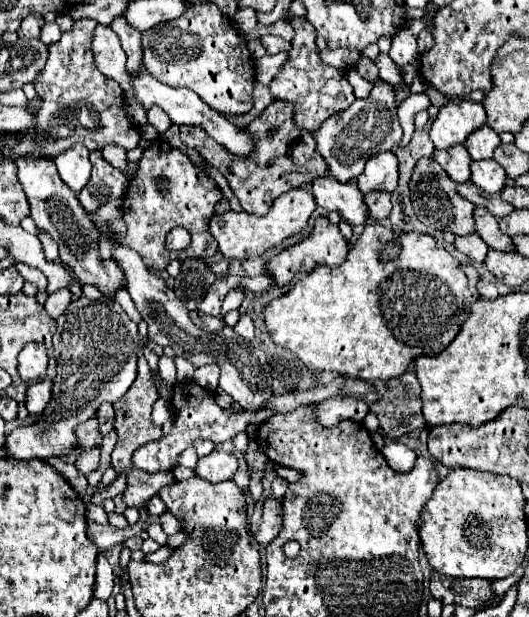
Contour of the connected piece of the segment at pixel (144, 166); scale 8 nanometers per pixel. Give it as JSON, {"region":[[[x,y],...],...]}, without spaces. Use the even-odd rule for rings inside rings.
{"region":[[[156,138],[152,140],[150,148],[144,150],[138,174],[128,184],[126,200],[122,204],[122,218],[128,226],[128,232],[124,238],[120,238],[120,242],[134,248],[150,270],[164,270],[168,262],[176,258],[212,258],[218,246],[208,230],[208,222],[222,198],[224,194],[218,184],[208,174],[198,170],[182,150],[170,146],[166,140]],[[156,178],[166,178],[166,186],[158,188]],[[176,226],[188,230],[192,236],[186,250],[166,248],[166,236]]]}

